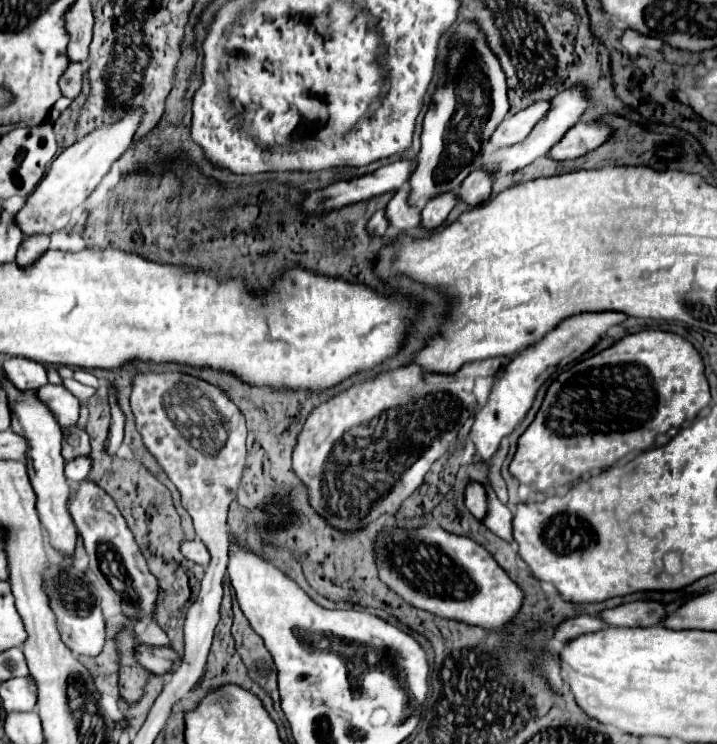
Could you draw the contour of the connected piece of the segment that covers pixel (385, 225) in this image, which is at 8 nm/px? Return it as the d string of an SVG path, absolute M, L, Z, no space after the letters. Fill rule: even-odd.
M386 209L376 211L376 213L372 215L370 223L368 223L368 231L374 233L374 235L384 235L388 229L390 229L390 223L388 223L388 219L386 219Z

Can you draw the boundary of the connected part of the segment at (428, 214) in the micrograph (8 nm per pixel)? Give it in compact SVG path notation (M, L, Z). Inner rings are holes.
M452 191L428 199L428 203L422 209L422 225L428 229L438 227L440 223L444 223L444 219L448 217L448 213L456 203L458 203L458 195Z

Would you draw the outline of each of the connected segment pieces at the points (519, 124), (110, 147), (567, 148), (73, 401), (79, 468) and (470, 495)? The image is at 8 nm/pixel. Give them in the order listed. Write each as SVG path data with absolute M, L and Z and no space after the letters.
M540 101L540 103L532 103L532 107L526 107L524 111L508 115L492 135L494 145L510 147L524 141L532 131L532 127L546 115L548 109L550 109L550 101Z
M136 107L116 123L96 127L86 137L78 139L74 145L70 145L62 155L58 155L46 177L40 181L40 185L34 189L34 193L28 197L26 205L18 211L16 221L20 223L22 233L46 233L50 235L54 229L62 229L68 225L74 207L82 205L90 193L98 187L98 183L104 179L104 175L110 171L114 161L118 161L126 149L132 145L134 133L144 117L144 109Z
M592 121L592 123L576 123L568 135L556 147L552 147L550 157L556 161L566 161L566 159L576 159L582 157L594 149L598 149L602 143L606 143L612 137L612 129L606 127L604 123Z
M46 383L44 387L40 387L36 391L36 395L40 399L44 399L44 403L48 405L48 409L58 419L58 425L62 427L62 431L66 431L66 429L70 429L70 427L74 427L78 423L80 401L64 385Z
M78 457L78 459L64 465L64 477L68 481L78 483L78 481L86 479L86 475L90 473L90 465L92 465L92 461L88 457Z
M470 483L466 487L466 507L478 521L484 521L484 515L488 513L488 497L480 483Z

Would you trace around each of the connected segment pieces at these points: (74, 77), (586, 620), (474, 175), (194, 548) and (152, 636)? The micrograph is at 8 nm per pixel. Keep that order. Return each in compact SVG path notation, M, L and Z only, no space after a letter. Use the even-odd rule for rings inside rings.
M70 63L66 73L60 79L60 89L64 97L78 97L82 91L82 77L84 77L84 67L82 63Z
M582 615L582 617L576 617L576 619L568 619L566 623L562 623L556 633L554 633L554 639L560 641L560 643L568 643L584 633L592 633L592 631L600 631L604 629L606 623L600 619L600 617L588 617L588 615Z
M476 167L464 181L460 187L460 201L468 203L470 207L484 203L490 197L492 191L492 181L494 181L494 173L486 171L482 167Z
M194 539L192 543L182 543L182 555L188 557L190 561L198 563L198 565L208 565L210 563L210 553L204 547L202 541Z
M148 623L148 629L146 629L138 639L140 639L140 643L144 643L144 645L170 647L170 639L168 639L168 635L166 635L156 623Z

